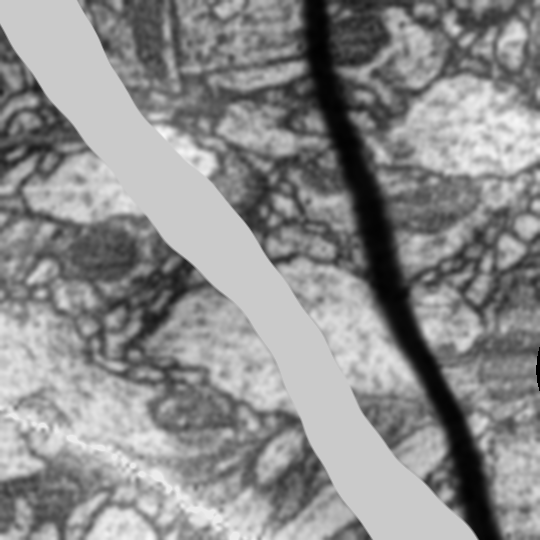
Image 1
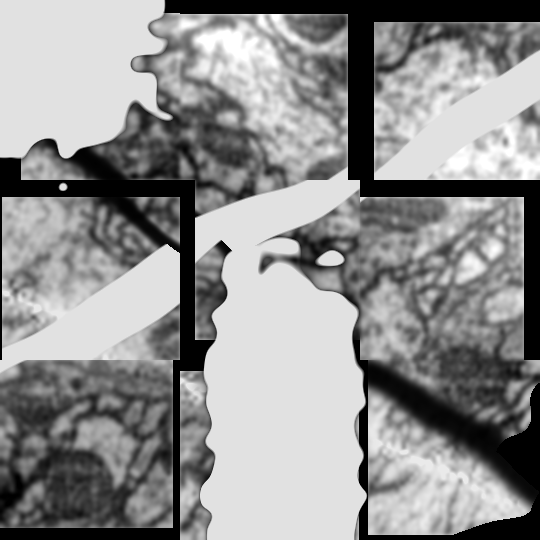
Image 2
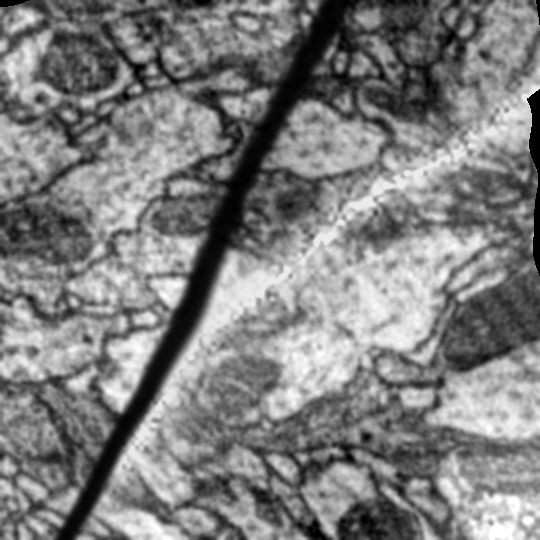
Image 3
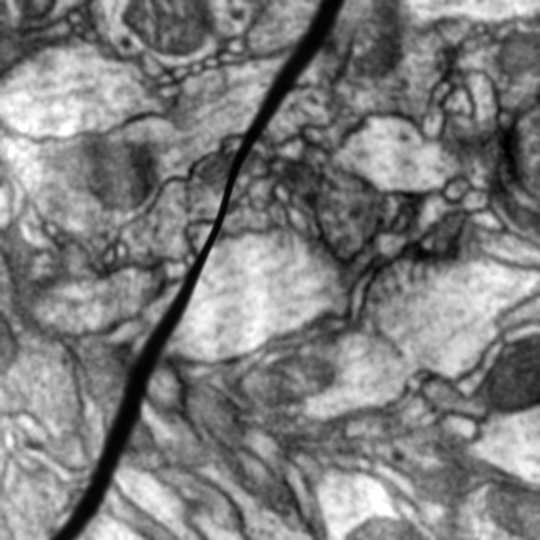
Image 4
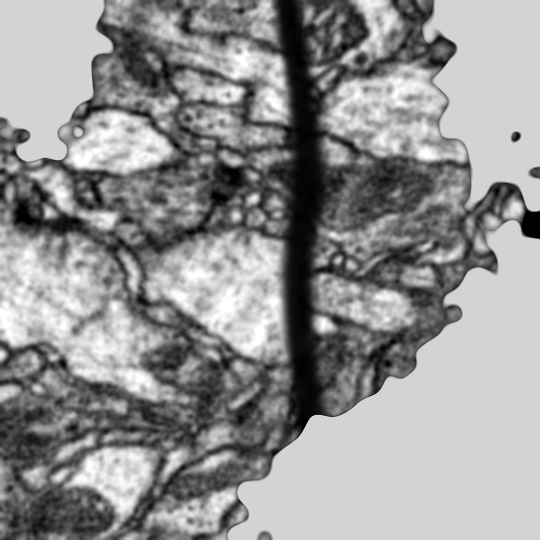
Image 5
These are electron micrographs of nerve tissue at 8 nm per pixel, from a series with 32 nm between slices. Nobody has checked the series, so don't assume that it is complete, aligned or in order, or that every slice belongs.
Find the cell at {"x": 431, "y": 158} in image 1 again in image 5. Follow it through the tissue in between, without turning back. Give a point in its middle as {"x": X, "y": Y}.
{"x": 407, "y": 108}

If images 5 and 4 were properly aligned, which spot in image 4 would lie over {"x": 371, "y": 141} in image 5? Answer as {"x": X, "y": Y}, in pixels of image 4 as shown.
{"x": 110, "y": 117}

